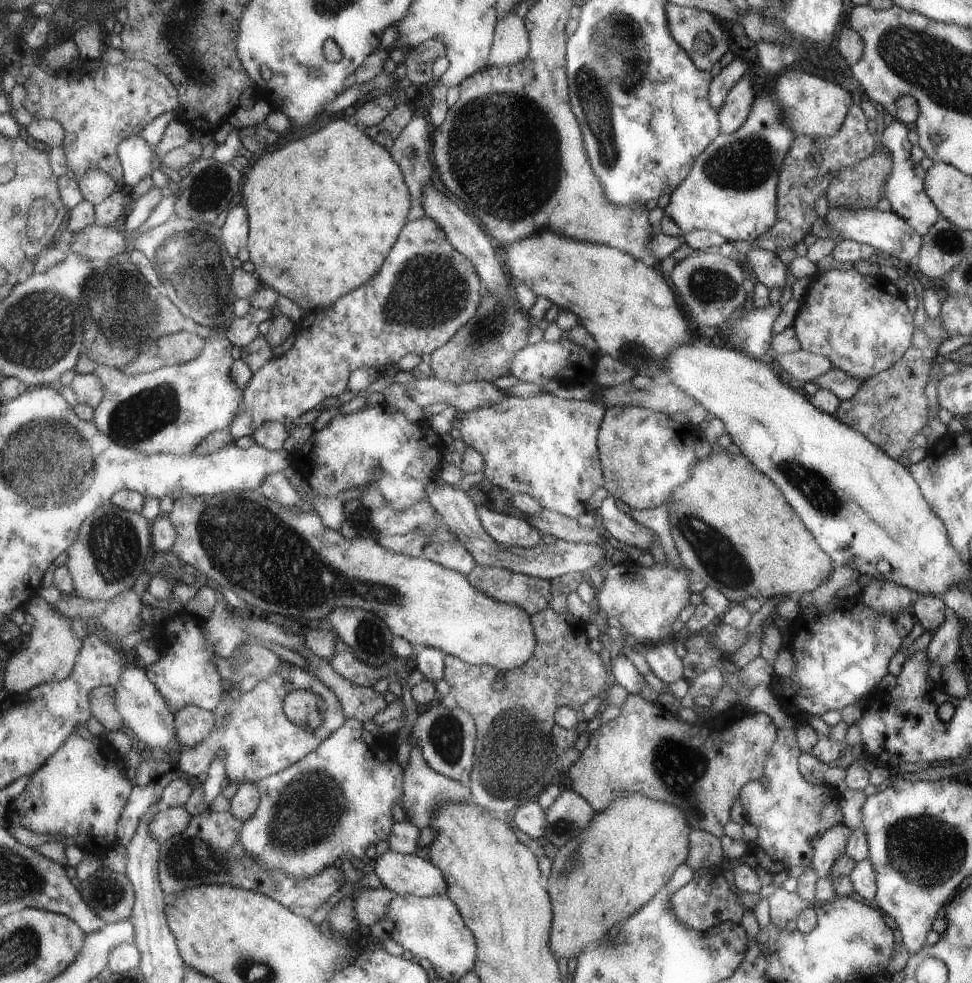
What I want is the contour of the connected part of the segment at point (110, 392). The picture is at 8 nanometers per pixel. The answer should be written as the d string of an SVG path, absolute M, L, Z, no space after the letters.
M232 320L228 321L221 327L215 327L218 332L215 335L212 335L209 339L205 339L206 347L203 349L203 352L197 358L180 365L161 367L160 369L148 373L133 376L127 376L121 369L113 368L109 365L98 365L93 373L103 381L106 395L105 398L96 406L93 422L101 429L101 432L110 436L111 439L116 440L119 444L138 450L144 455L184 455L191 452L197 444L203 442L209 434L213 434L213 432L217 432L217 430L227 429L228 426L231 426L231 423L236 419L236 416L240 414L246 391L246 388L244 389L237 386L237 383L232 377L232 366L234 365L234 360L233 356L231 356L231 352L233 352L234 344L227 338L227 328L231 324Z

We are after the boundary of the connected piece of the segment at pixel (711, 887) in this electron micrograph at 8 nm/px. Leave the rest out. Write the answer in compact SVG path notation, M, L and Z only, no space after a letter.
M698 868L693 871L687 884L679 887L669 898L669 910L673 917L677 917L683 924L696 931L706 931L723 921L739 924L744 908L735 904L736 895L727 884L727 878L717 868Z

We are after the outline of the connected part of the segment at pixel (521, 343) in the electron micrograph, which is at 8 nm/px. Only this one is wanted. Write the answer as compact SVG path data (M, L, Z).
M484 295L473 318L464 324L453 338L430 354L433 376L460 385L471 381L489 381L507 374L515 350L525 347L529 322L521 312L501 310L498 300Z

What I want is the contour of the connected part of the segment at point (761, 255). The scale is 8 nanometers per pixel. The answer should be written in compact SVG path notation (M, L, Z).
M752 246L752 250L749 250L743 258L747 260L747 264L756 278L755 282L765 285L768 290L772 288L782 290L785 285L787 265L783 264L773 251Z

